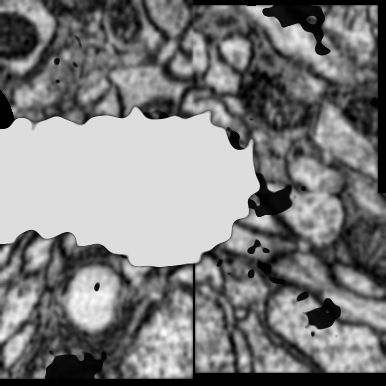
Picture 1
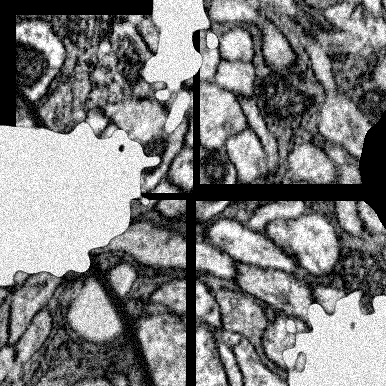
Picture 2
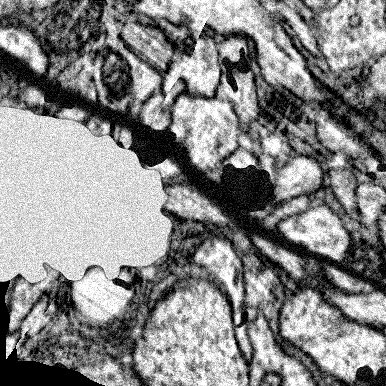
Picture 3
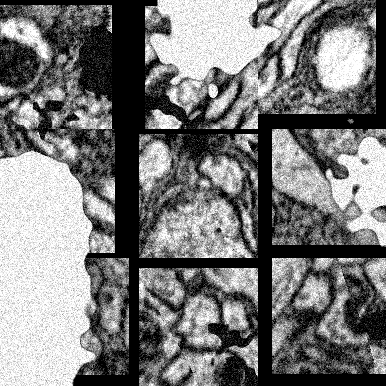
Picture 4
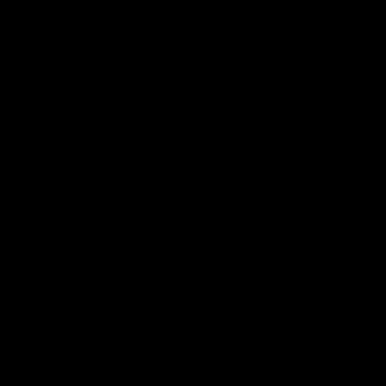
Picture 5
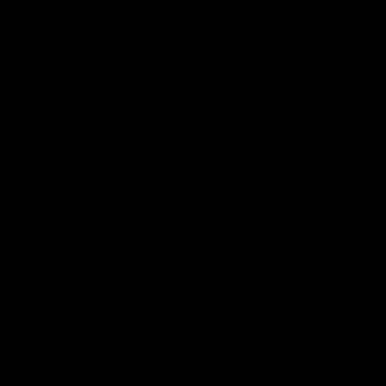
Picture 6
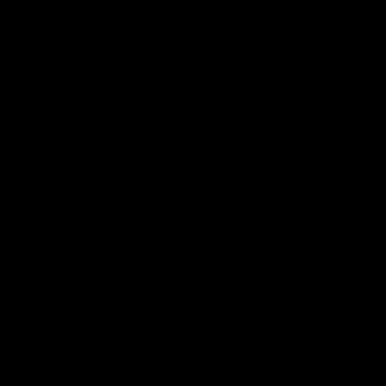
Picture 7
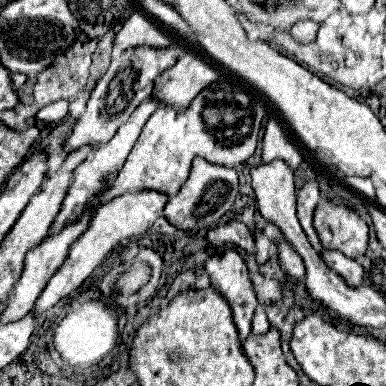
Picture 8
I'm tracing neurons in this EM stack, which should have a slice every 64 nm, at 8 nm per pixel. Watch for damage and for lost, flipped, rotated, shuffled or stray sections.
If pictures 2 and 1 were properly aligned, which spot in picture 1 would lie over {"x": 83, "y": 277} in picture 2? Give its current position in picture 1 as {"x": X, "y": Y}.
{"x": 75, "y": 271}

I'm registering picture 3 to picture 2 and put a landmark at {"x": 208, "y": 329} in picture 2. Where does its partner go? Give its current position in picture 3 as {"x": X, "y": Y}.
{"x": 226, "y": 296}

